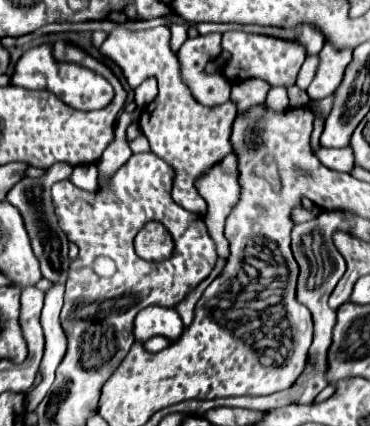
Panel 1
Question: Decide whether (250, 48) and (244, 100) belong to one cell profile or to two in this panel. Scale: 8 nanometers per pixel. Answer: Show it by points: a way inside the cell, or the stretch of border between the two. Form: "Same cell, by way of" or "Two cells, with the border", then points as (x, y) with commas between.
Two cells, with the border (231, 83), (241, 82), (242, 80), (247, 80), (248, 78), (261, 78), (262, 80), (268, 82), (268, 84), (271, 84), (273, 87)

